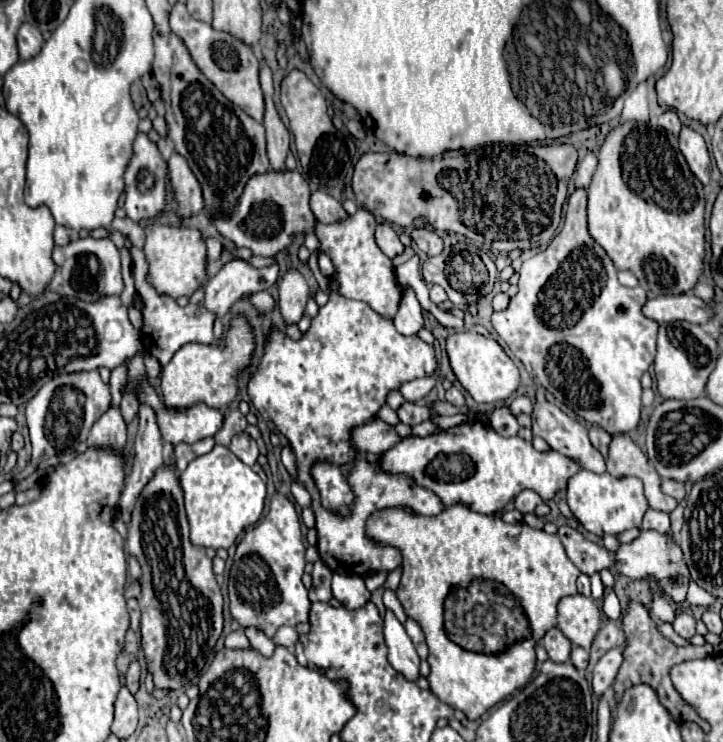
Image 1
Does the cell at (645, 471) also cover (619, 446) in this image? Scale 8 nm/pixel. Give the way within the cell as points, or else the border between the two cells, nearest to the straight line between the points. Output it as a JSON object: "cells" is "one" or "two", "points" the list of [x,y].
{"cells":"one","points":[[630,462]]}

